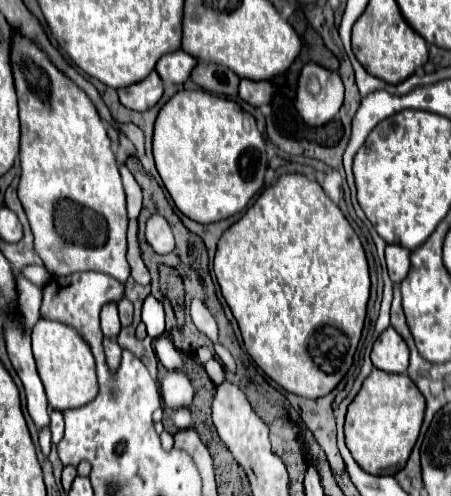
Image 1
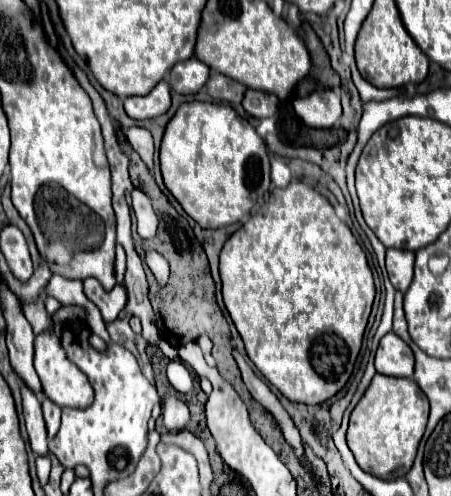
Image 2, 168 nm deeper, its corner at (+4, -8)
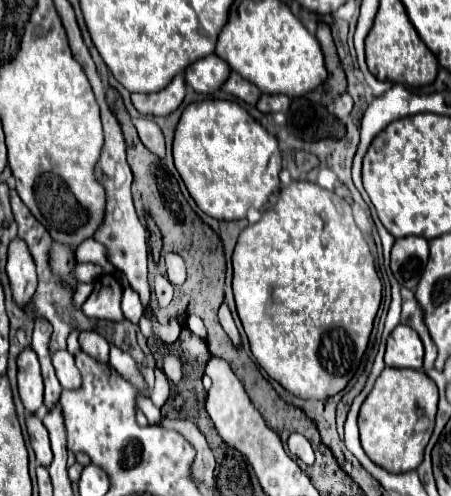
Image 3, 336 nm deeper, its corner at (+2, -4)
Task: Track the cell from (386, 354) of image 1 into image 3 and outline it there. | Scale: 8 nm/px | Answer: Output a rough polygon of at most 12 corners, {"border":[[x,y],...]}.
{"border":[[398,324],[386,344],[386,366],[422,370],[424,346]]}

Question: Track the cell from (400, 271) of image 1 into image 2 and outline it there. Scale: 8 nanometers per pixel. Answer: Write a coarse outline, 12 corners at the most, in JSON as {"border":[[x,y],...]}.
{"border":[[390,248],[386,270],[392,286],[406,292],[414,278],[410,250]]}

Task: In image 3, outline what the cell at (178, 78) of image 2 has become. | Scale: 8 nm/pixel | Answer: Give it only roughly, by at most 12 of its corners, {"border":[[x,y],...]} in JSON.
{"border":[[216,54],[196,60],[184,80],[200,94],[216,92],[230,68]]}

